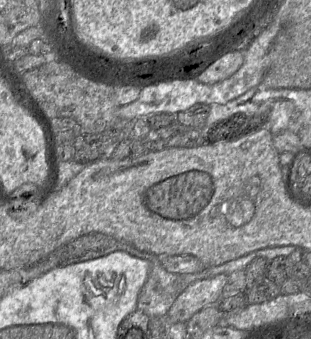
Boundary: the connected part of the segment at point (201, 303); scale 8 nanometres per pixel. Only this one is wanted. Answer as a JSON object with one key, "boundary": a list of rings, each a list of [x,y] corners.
{"boundary":[[[218,274],[190,284],[177,296],[168,310],[170,321],[186,323],[204,307],[218,304],[227,280],[227,274]]]}

